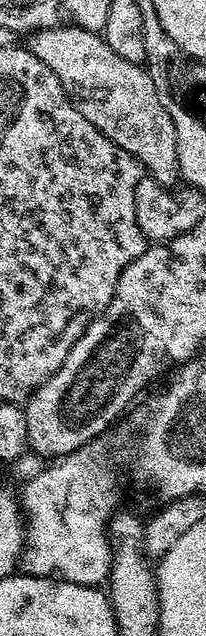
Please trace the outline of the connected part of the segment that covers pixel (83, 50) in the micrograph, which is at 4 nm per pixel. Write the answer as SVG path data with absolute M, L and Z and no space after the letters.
M57 26L38 30L27 37L26 47L29 52L38 58L38 62L44 64L47 71L58 78L58 82L64 87L64 94L71 98L72 104L110 142L122 146L135 160L140 163L141 169L147 175L154 177L159 184L172 186L180 180L180 167L178 166L178 134L174 134L174 118L170 118L168 104L163 100L161 89L156 87L156 79L147 67L127 61L121 55L116 54L105 42L103 35L91 32L85 28L75 26Z

